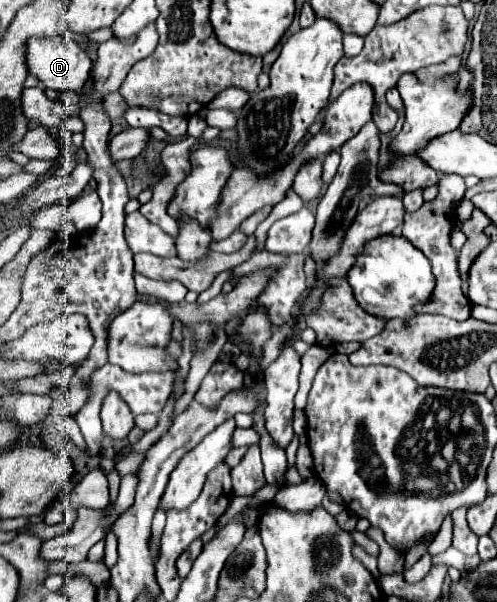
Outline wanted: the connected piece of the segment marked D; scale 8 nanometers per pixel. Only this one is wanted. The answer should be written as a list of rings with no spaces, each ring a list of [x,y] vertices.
[[[60,34],[56,38],[34,38],[34,40],[30,38],[26,58],[30,74],[34,74],[46,88],[54,88],[58,92],[64,90],[80,92],[88,82],[88,74],[92,68],[92,60],[88,58],[88,54],[76,42]]]

